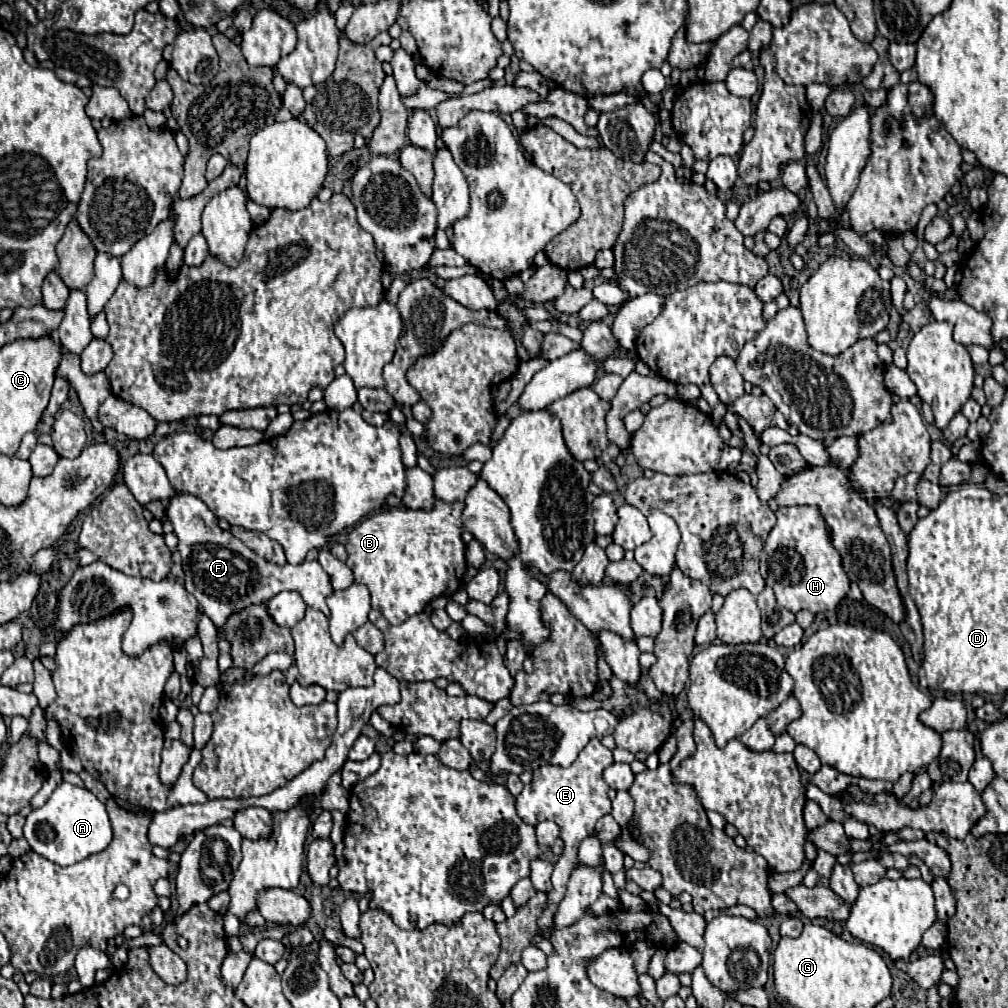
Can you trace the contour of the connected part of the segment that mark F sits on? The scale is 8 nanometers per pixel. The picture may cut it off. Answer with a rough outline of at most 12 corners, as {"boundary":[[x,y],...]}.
{"boundary":[[176,491],[168,519],[184,583],[216,627],[298,591],[328,615],[318,561],[284,567],[248,549],[202,499]]}

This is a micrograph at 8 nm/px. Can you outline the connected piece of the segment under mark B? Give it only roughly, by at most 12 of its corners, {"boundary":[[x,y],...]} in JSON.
{"boundary":[[464,501],[394,507],[346,537],[392,623],[466,575]]}

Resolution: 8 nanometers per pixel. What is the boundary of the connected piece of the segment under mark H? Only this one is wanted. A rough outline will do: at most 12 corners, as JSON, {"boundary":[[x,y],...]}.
{"boundary":[[780,507],[760,575],[792,613],[850,579],[818,507]]}

